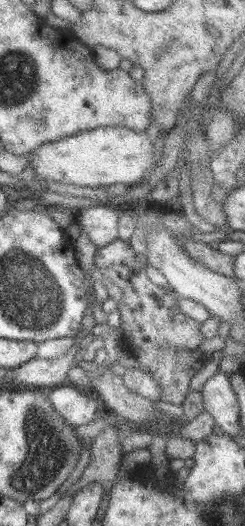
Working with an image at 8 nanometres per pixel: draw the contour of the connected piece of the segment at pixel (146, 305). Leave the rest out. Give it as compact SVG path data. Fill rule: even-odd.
M117 238L109 245L96 248L94 265L122 291L118 312L122 322L120 329L125 327L131 334L128 339L131 347L129 354L137 361L139 369L153 378L153 382L161 389L161 401L181 405L189 393L189 382L194 372L177 362L177 351L196 349L204 340L199 331L200 323L178 308L178 295L171 288L155 285L147 278L136 256L128 242Z

